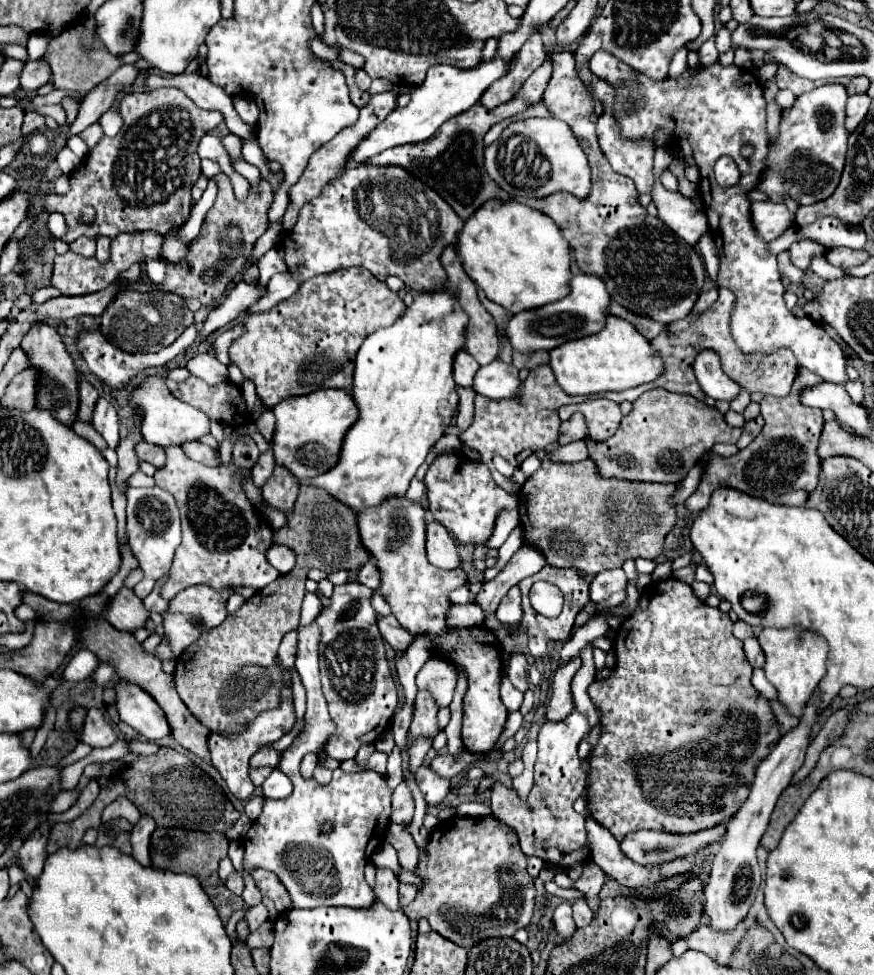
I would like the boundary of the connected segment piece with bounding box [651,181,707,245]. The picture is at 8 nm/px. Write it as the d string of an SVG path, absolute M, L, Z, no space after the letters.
M655 181L651 201L657 207L657 217L689 245L695 245L707 231L707 217L697 215L697 207L691 203L691 199L679 191L665 189L661 181Z

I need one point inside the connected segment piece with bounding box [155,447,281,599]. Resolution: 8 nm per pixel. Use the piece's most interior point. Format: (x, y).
(224, 538)

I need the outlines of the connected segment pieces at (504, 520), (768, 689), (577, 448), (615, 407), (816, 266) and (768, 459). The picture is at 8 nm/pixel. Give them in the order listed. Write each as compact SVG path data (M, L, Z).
M503 511L497 519L491 539L485 543L485 546L489 549L499 549L517 525L519 525L519 513L517 511Z
M755 669L755 671L753 671L751 683L753 683L753 687L755 687L763 697L767 697L767 699L771 699L771 701L777 699L777 691L775 691L775 687L767 681L763 669Z
M575 441L575 443L569 443L569 445L559 445L559 447L553 447L551 451L545 451L545 455L551 459L551 461L583 461L587 457L587 447L583 441Z
M593 399L593 401L579 403L579 405L561 407L559 417L565 421L577 411L581 411L585 415L587 427L589 427L589 437L595 441L605 441L611 435L615 435L615 431L623 419L619 403L609 401L609 399Z
M815 257L813 261L811 261L811 265L809 265L809 269L813 271L813 273L817 273L821 279L825 279L825 281L833 281L833 279L841 279L841 277L845 277L845 269L841 269L841 267L835 267L835 265L831 265L825 257Z
M799 367L795 385L787 397L779 399L767 395L761 401L761 415L765 419L765 427L749 447L737 451L733 457L721 457L713 451L707 451L707 455L703 455L703 471L699 485L695 493L685 501L685 507L691 513L699 513L703 507L707 507L711 493L719 485L729 485L747 495L761 497L767 501L777 501L781 495L797 489L815 491L815 487L819 485L819 471L821 471L821 459L817 455L817 447L825 419L821 409L803 407L803 403L799 403L799 391L803 387L813 387L815 383L823 383L823 379Z

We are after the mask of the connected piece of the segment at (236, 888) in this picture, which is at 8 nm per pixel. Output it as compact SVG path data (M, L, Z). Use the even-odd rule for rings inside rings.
M231 873L229 877L227 877L227 883L225 883L235 895L241 895L243 893L243 889L245 889L245 881L243 881L243 877L239 875L239 873Z

